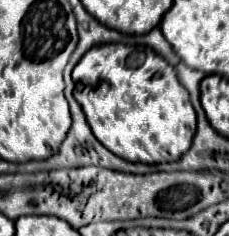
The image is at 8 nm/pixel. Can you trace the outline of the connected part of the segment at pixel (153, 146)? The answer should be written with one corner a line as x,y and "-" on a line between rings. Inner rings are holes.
101,44
93,46
73,70
75,100
87,116
95,138
113,154
129,162
159,164
175,162
189,148
195,134
195,110
189,102
189,92
177,80
175,68
169,66
161,56
157,56
147,46
127,46
127,44

